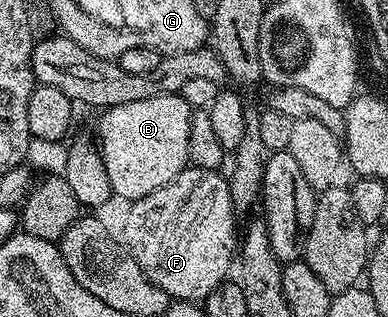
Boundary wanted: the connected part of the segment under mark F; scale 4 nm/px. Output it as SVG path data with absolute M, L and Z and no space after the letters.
M186 165L177 176L171 181L167 181L167 185L163 185L159 189L155 189L155 193L147 193L147 197L142 199L134 199L128 204L129 212L125 215L125 236L123 242L129 251L135 257L135 261L143 269L145 276L155 285L159 285L159 289L163 289L169 294L170 300L173 301L203 301L220 283L226 282L229 266L234 266L235 252L239 247L239 223L237 227L238 216L233 210L233 202L231 201L231 193L229 192L229 180L220 170L208 171L207 169L199 169L192 165Z

